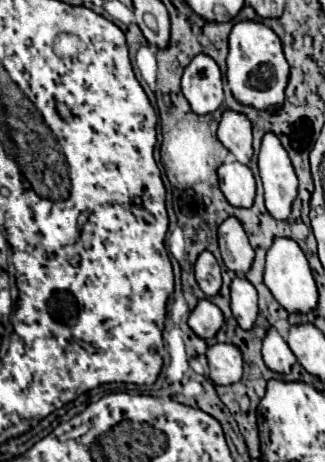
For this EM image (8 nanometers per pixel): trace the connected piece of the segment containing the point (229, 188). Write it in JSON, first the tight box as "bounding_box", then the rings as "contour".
{"bounding_box":[218,158,256,208],"contour":[[[228,158],[218,168],[218,178],[220,178],[220,190],[224,192],[230,204],[246,206],[246,208],[252,206],[256,184],[254,184],[254,174],[246,164],[234,158]]]}

